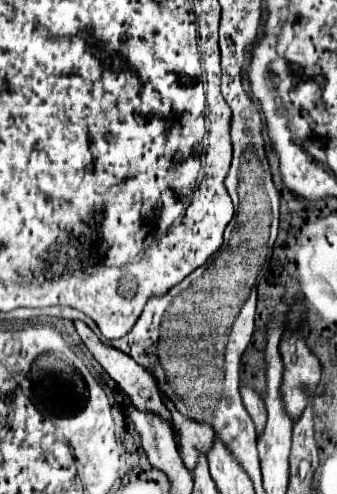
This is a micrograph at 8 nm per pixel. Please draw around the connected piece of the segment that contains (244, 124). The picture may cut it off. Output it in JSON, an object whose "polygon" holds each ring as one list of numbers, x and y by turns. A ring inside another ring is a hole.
{"polygon":[[222,76,222,96,232,108,230,138,234,146,264,146,262,116,252,98,244,92,242,80]]}

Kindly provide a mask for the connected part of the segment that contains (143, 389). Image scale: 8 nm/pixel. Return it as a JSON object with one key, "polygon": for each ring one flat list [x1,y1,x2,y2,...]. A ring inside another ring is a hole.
{"polygon":[[74,320,74,326,76,326,76,330,78,330,78,334,80,334,82,342,84,342,84,346,92,352,92,356,98,360,98,364,110,374,110,378,118,382,118,386,120,386,122,392,132,400,132,404,134,404,136,408,140,408,140,410,154,412,154,414,158,414,158,416,162,416,164,420,170,422,170,412,166,410,166,406,164,406,162,400,160,400,160,394,158,394,154,376,152,376,148,370,140,368,140,364,136,364,136,362,134,362,128,354,124,354,122,350,116,350,116,348,112,348,112,346,108,346,108,344,102,344,102,342,96,338,96,334,94,334,82,320]]}

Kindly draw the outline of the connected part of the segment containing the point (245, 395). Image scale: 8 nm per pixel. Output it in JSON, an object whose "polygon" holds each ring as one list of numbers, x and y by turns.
{"polygon":[[244,384,240,392,242,392,242,402,244,402,248,414,252,416,252,420,254,420,254,424,256,424,256,430,258,430,258,434,260,434,262,428,264,428,264,424,266,424,264,400,262,400,262,396,260,396,252,386,248,386,248,384]]}

